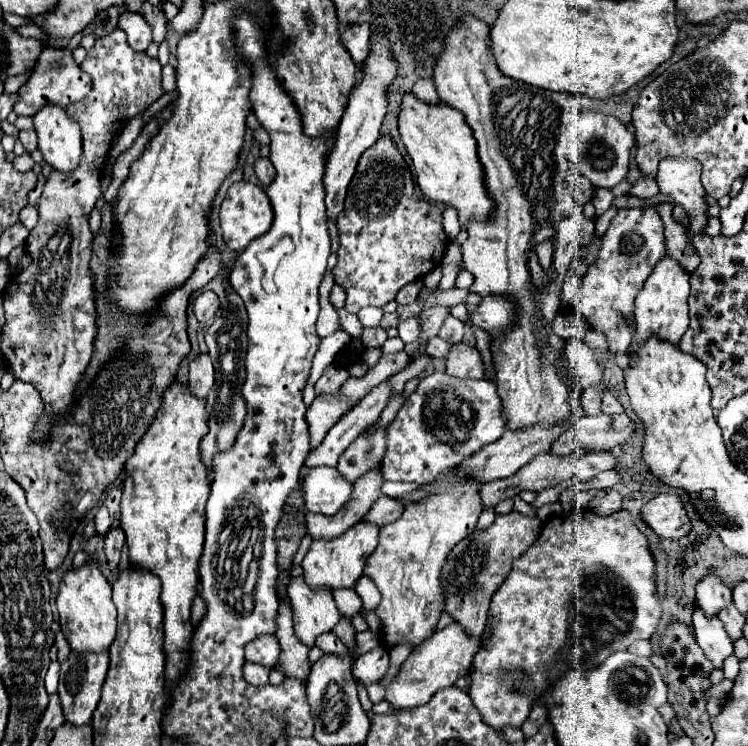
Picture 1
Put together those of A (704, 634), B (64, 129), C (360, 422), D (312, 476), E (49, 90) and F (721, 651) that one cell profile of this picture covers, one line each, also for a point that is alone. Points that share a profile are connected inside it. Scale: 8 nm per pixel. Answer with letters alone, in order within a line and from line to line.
A F
B
C
D
E

